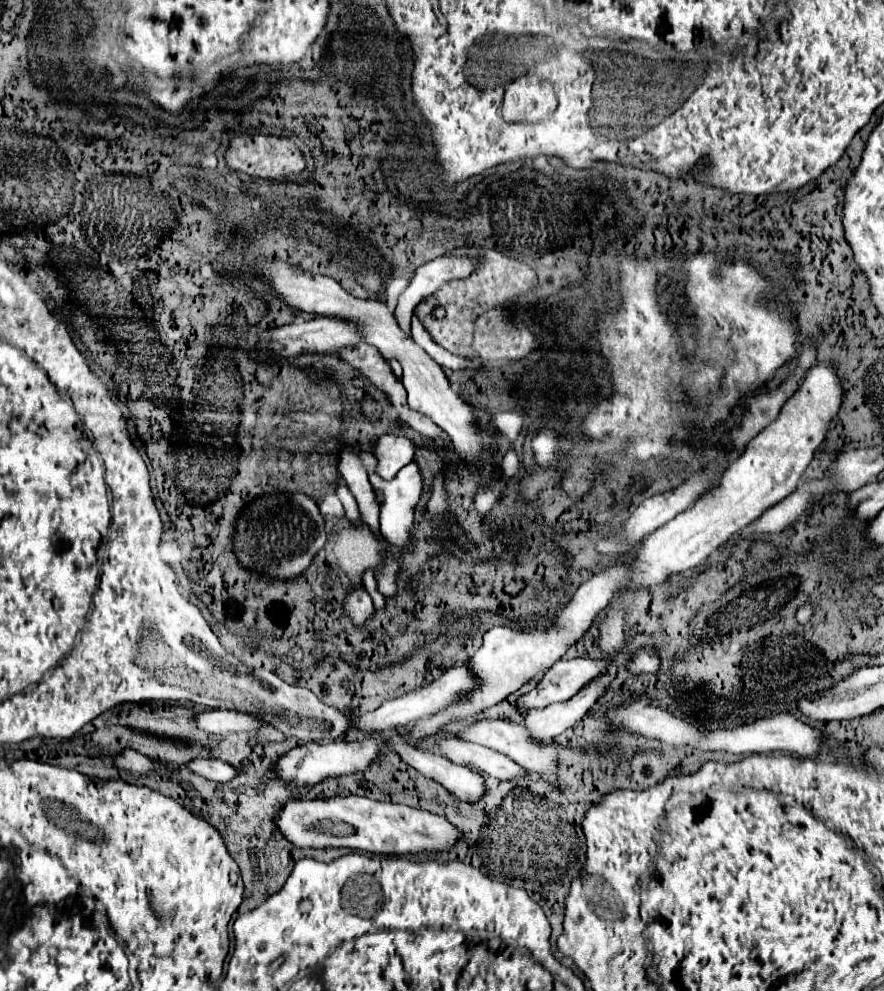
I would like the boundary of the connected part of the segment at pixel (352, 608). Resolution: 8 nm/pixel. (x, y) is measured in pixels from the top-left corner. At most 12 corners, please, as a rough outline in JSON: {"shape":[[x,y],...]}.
{"shape":[[364,587],[348,595],[344,609],[354,625],[374,613],[372,599]]}

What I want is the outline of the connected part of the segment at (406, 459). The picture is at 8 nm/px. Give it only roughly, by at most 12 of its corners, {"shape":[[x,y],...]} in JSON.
{"shape":[[398,435],[376,443],[376,473],[390,481],[410,463],[414,445]]}

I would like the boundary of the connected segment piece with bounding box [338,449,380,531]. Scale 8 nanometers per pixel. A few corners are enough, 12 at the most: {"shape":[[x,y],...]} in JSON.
{"shape":[[342,453],[338,469],[352,491],[362,519],[380,531],[378,501],[362,459]]}

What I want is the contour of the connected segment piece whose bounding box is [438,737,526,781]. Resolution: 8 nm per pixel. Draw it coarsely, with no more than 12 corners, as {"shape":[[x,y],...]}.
{"shape":[[456,737],[438,741],[440,755],[502,781],[526,775],[504,753]]}

